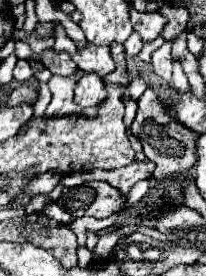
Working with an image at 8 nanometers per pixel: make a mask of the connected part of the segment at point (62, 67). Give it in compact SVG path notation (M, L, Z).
M46 50L42 56L40 56L42 64L52 72L52 74L58 74L58 76L72 76L78 66L74 66L70 54L66 52L54 52L54 50Z

